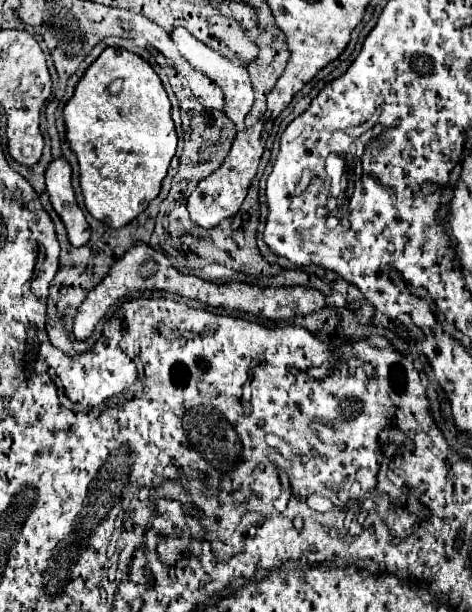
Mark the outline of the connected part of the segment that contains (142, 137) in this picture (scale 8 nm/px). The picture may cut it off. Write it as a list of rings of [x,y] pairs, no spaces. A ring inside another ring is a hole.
[[[106,47],[78,81],[72,99],[64,107],[64,119],[68,143],[80,163],[80,185],[88,213],[116,229],[128,225],[160,193],[162,179],[166,177],[176,151],[176,129],[170,115],[170,99],[160,77],[140,55],[126,49]],[[116,79],[122,79],[122,91],[116,97],[110,97],[108,85]]]

